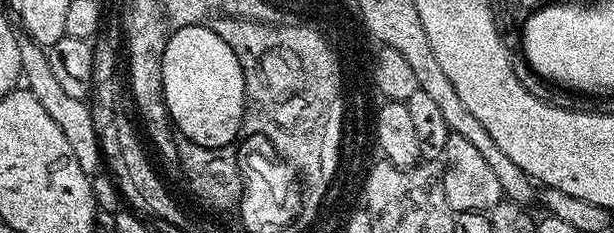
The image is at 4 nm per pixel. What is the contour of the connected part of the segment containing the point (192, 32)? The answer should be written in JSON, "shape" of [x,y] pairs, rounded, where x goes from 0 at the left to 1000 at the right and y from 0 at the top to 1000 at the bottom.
{"shape":[[[334,99],[287,129],[265,232],[264,425],[270,433],[282,545],[301,597],[334,635],[362,644],[397,549],[399,352],[388,236]]]}

